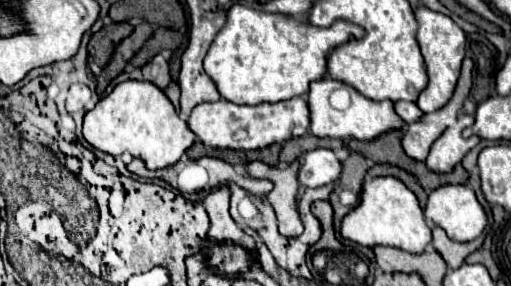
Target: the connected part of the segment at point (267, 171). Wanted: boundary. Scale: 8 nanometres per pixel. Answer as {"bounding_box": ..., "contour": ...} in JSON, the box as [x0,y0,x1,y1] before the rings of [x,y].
{"bounding_box":[245,162,303,238],"contour":[[[247,162],[245,170],[253,178],[267,178],[275,184],[275,188],[267,194],[269,204],[273,206],[277,214],[277,226],[279,234],[285,238],[297,238],[303,234],[303,224],[297,214],[297,170],[299,164],[291,162],[283,168],[279,166],[269,166],[263,162]]]}

